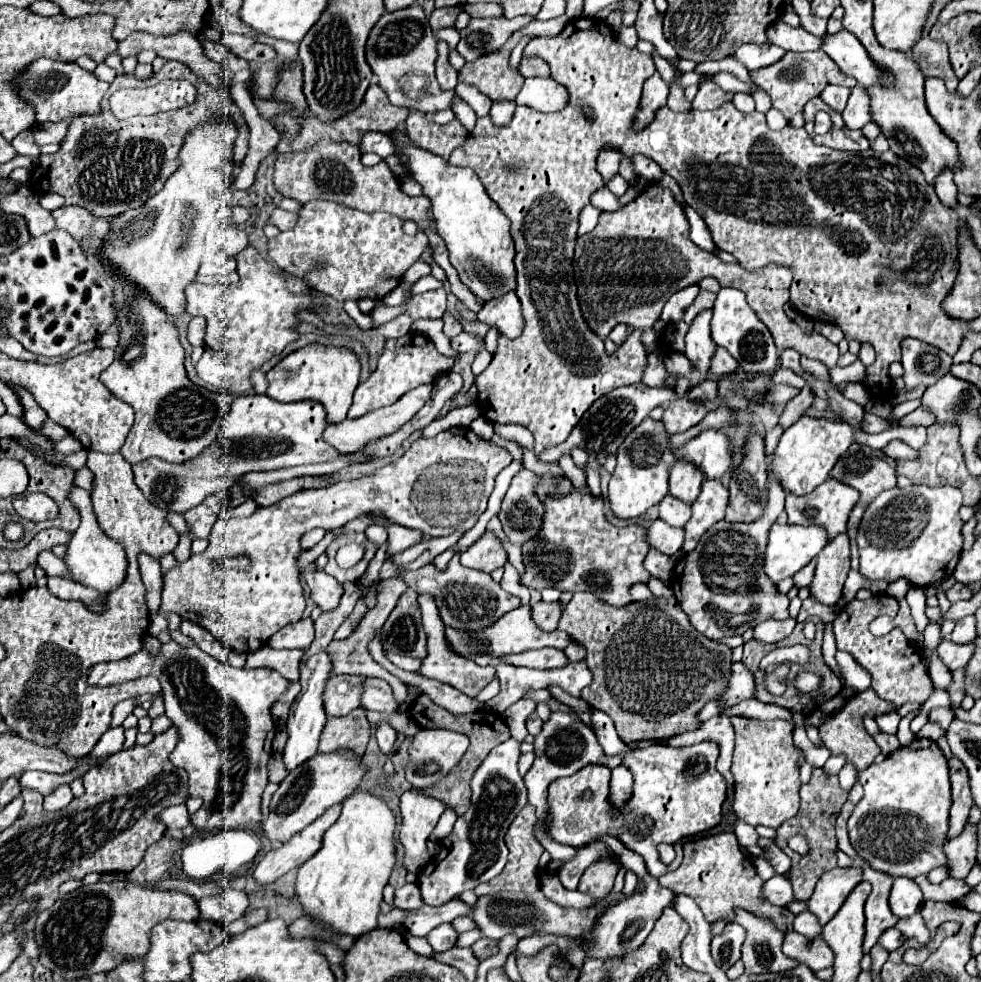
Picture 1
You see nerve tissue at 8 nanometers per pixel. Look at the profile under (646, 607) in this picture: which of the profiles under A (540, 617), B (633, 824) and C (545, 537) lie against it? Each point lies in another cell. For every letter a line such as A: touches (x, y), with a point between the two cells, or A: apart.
A: touches (558, 620)
B: touches (613, 722)
C: touches (602, 600)

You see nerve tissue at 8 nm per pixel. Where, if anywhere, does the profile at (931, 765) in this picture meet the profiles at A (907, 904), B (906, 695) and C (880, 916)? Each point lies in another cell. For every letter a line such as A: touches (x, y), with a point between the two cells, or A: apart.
A: touches (905, 876)
B: apart
C: touches (878, 870)

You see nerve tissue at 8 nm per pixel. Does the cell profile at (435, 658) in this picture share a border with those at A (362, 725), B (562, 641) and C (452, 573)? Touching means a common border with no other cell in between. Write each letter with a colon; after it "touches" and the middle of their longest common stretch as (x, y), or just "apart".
A: apart
B: touches (462, 653)
C: touches (436, 606)

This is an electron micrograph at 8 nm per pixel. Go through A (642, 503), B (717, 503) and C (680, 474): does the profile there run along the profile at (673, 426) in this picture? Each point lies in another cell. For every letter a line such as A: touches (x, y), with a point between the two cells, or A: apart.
A: touches (664, 427)
B: apart
C: apart

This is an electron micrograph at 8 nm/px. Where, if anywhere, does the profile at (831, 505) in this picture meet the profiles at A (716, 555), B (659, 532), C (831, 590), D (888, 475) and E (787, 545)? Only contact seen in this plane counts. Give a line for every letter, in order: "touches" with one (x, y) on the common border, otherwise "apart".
A: touches (784, 502)
B: apart
C: touches (837, 535)
D: touches (854, 488)
E: touches (811, 524)

